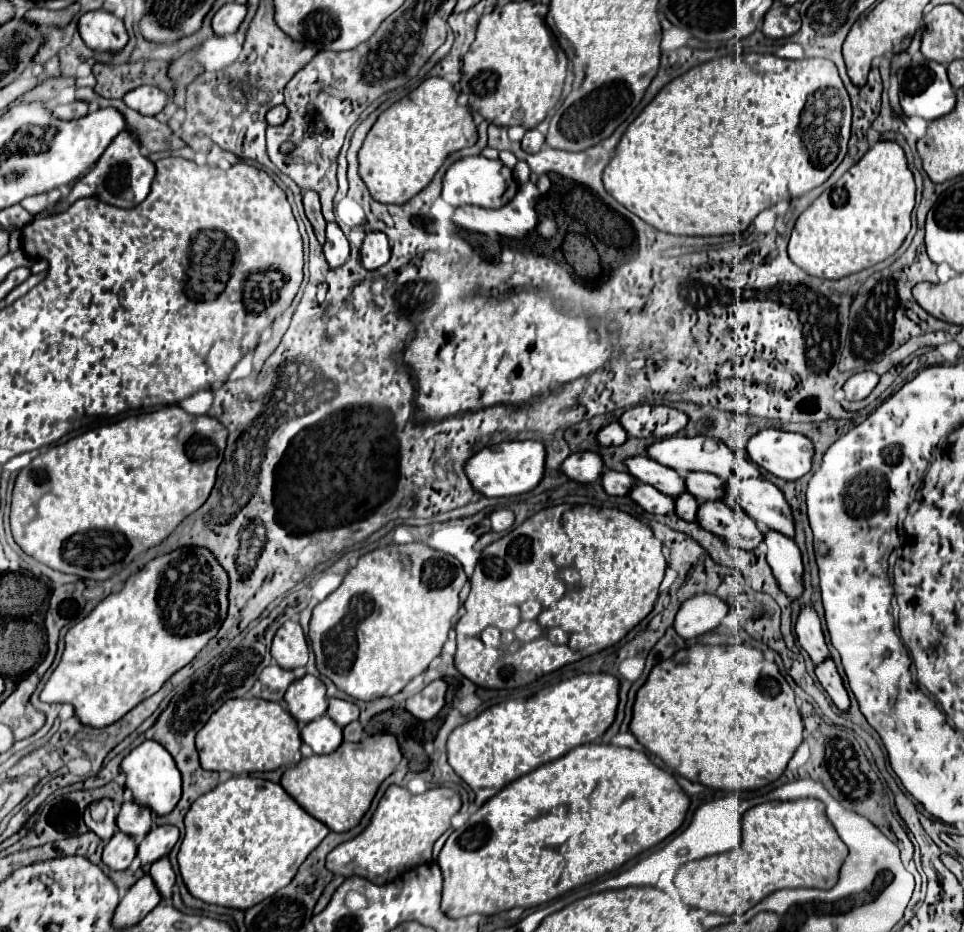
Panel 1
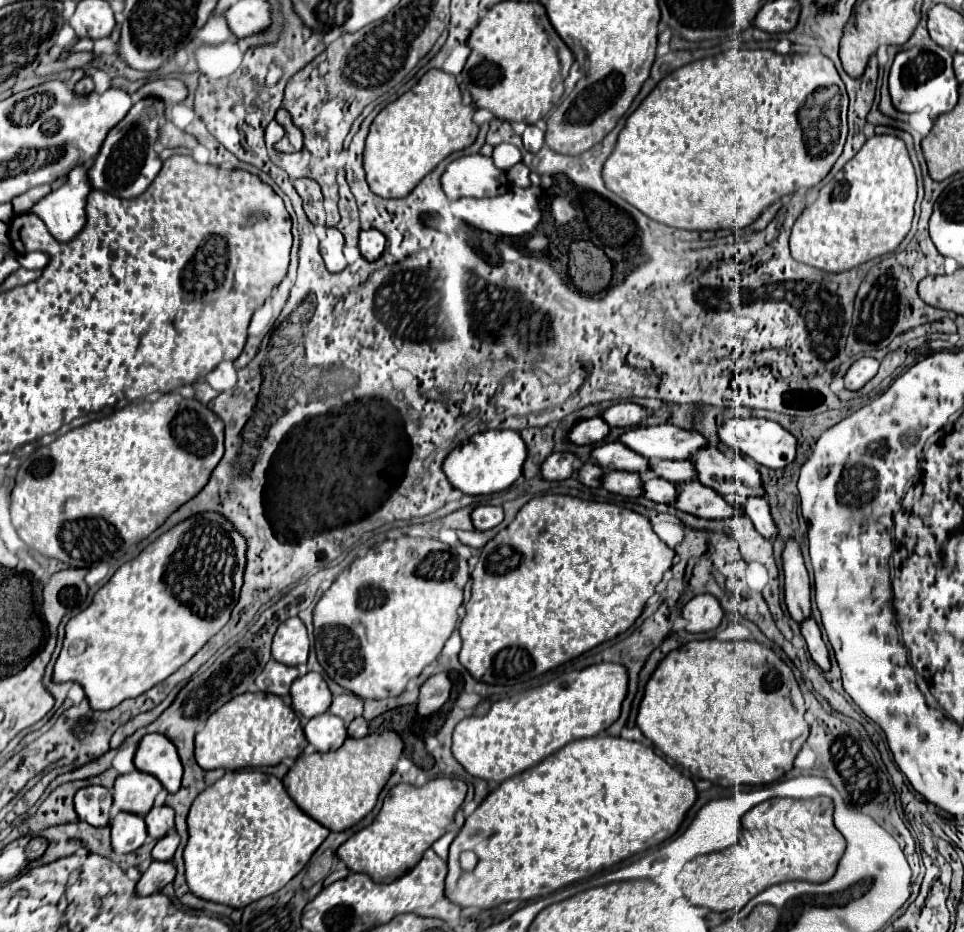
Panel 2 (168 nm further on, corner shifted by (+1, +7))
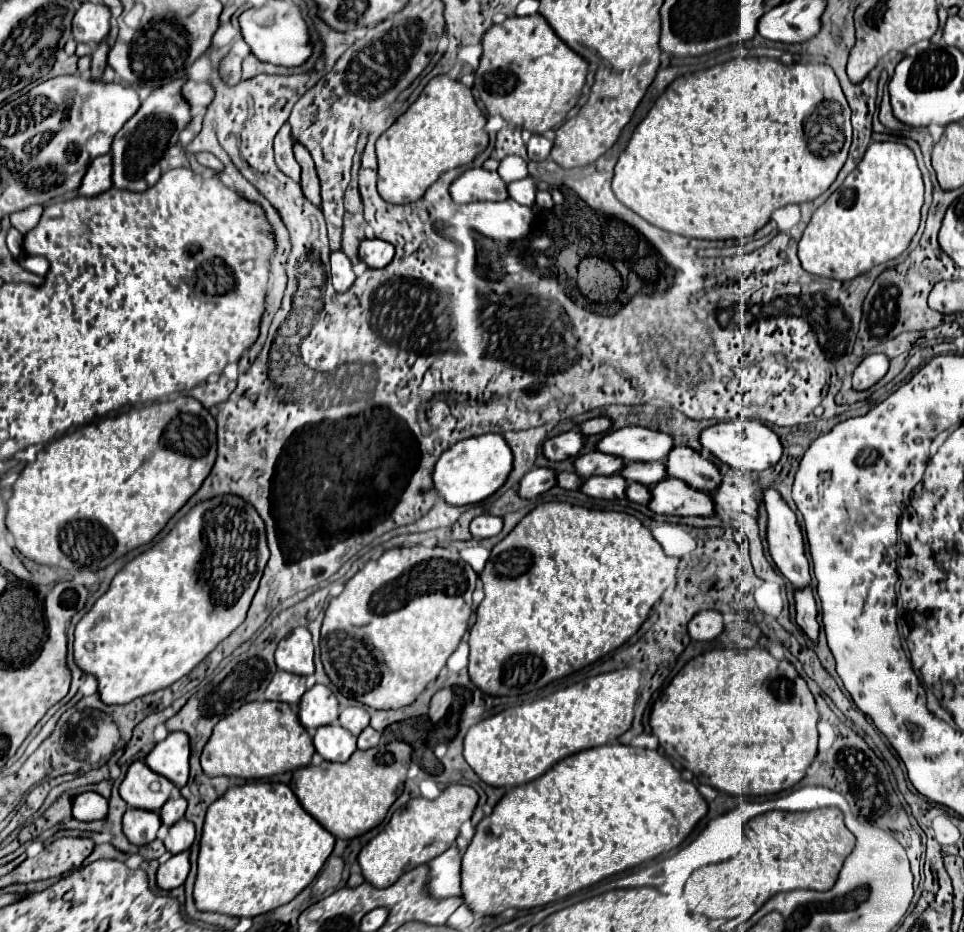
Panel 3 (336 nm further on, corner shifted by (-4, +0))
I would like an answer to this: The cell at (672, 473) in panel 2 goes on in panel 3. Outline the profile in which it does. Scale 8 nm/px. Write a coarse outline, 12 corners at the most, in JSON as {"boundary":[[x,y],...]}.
{"boundary":[[663,462],[625,464],[621,476],[645,486],[669,478]]}

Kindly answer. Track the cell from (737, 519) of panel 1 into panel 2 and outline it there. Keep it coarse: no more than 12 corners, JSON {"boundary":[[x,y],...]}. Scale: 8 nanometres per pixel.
{"boundary":[[698,479],[680,483],[672,507],[704,519],[736,515]]}

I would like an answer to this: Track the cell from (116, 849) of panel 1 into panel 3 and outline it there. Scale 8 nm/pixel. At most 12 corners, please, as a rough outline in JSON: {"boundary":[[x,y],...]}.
{"boundary":[[129,808],[123,834],[135,846],[155,840],[159,814]]}

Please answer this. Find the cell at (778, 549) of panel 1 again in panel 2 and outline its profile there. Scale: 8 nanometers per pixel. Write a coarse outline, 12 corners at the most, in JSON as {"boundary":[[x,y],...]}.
{"boundary":[[748,497],[744,513],[760,535],[772,539],[776,525],[764,497]]}

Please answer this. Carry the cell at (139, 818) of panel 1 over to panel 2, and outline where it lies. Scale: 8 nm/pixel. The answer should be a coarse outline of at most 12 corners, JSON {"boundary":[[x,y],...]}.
{"boundary":[[134,769],[112,787],[118,811],[146,815],[162,791],[154,775]]}

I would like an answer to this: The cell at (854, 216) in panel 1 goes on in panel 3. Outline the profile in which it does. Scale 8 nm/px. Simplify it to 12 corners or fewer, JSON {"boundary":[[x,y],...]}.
{"boundary":[[869,144],[811,216],[801,266],[853,280],[909,248],[923,178]]}

